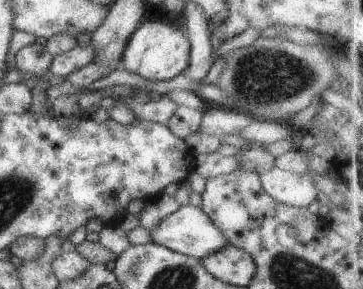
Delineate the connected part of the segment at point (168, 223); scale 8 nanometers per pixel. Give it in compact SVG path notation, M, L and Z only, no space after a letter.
M193 205L181 206L173 214L166 216L150 234L152 234L152 243L160 244L173 252L184 254L184 256L192 256L198 260L230 246L226 236L216 228L206 212L201 207Z

